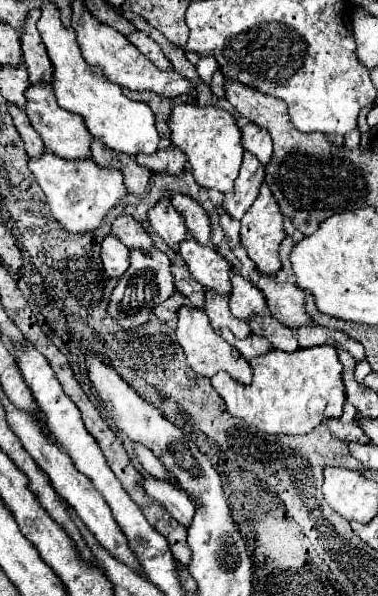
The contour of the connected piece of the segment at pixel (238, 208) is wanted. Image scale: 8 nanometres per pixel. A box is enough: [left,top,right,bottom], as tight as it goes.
[223,151,263,219]

